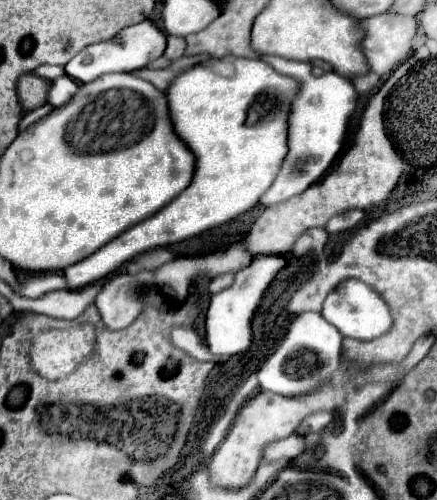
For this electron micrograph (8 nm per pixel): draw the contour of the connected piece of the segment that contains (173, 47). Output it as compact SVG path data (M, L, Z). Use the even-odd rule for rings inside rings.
M168 37L168 47L166 47L166 53L164 57L174 61L174 59L180 59L186 51L186 39L182 37Z

